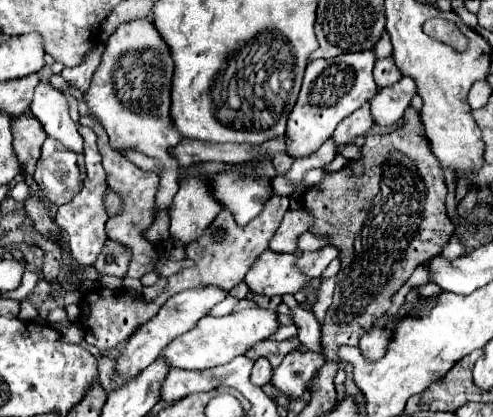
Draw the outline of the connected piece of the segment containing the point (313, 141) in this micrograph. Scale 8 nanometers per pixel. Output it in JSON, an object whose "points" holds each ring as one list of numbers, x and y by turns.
{"points":[[372,50,366,52,350,52,336,58,320,58,312,60,306,68,302,90,298,94,296,106,288,116,288,128,286,138,290,144,286,144,286,152,298,160,304,156,314,154,336,130,336,126,350,116,354,110,358,110,362,104,370,100,376,92,376,82,372,76,376,56]]}

